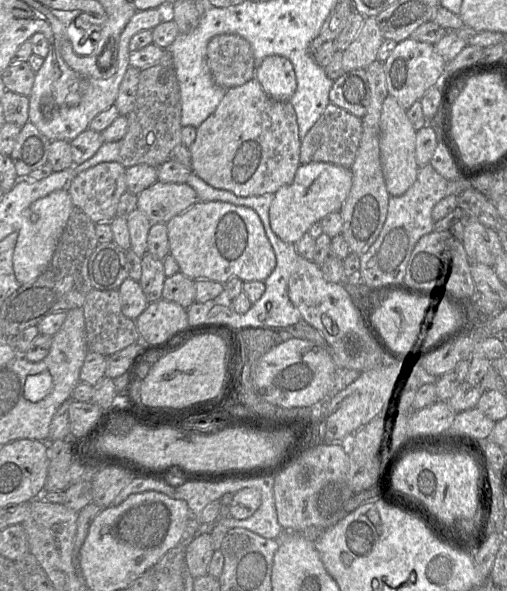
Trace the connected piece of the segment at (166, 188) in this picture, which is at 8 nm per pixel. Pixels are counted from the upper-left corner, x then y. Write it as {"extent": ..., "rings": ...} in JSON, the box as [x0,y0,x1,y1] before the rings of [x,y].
{"extent":[137,181,198,223],"rings":[[[157,181],[137,196],[137,209],[146,215],[151,223],[167,223],[198,201],[195,190],[187,183]]]}

